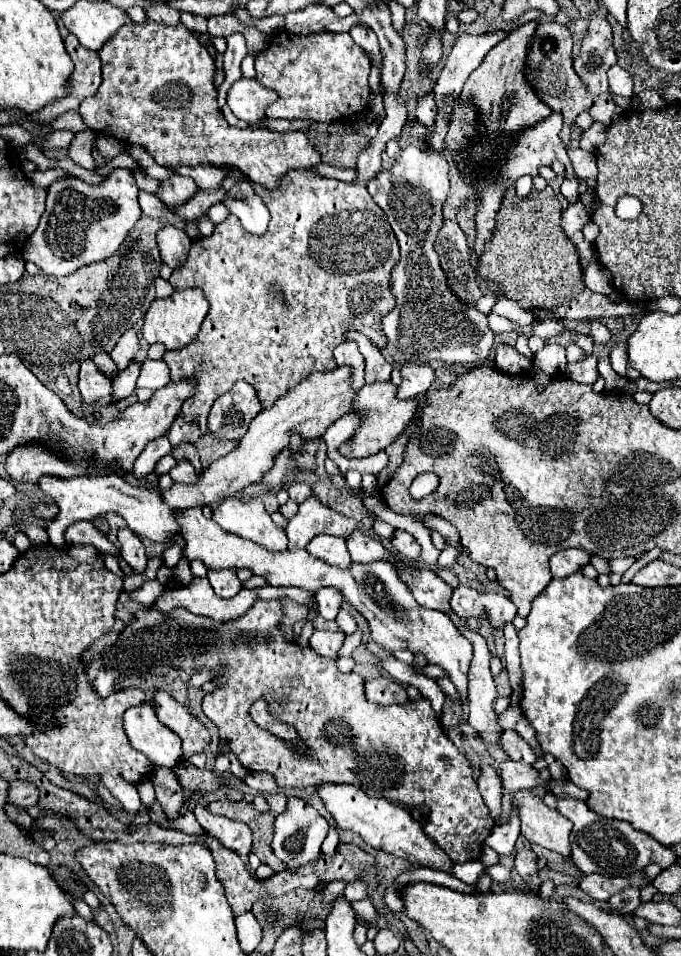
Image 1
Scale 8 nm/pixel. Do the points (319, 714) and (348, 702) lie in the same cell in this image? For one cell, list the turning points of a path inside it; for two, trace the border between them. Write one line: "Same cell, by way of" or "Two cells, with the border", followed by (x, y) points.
Same cell, by way of (333, 704)

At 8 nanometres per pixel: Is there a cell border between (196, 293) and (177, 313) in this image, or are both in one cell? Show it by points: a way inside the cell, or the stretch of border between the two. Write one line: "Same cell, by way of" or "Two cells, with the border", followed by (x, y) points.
Same cell, by way of (188, 306)

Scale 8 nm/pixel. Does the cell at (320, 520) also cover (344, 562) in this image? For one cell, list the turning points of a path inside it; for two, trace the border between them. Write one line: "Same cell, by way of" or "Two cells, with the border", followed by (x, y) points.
Two cells, with the border (305, 549), (307, 544), (314, 538), (314, 536), (317, 536), (318, 534), (331, 534), (346, 539)

